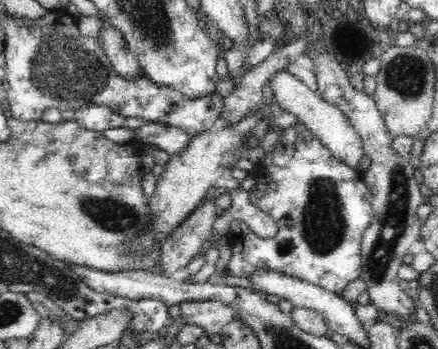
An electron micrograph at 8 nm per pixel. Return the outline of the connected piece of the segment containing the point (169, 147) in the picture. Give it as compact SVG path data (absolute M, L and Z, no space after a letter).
M147 122L133 131L138 142L157 146L170 155L179 154L191 140L191 135L179 127L155 122Z

